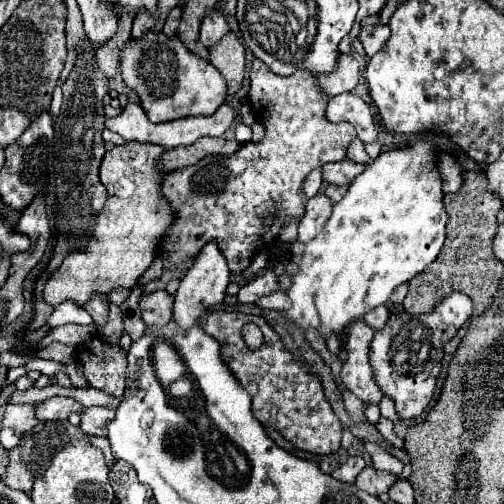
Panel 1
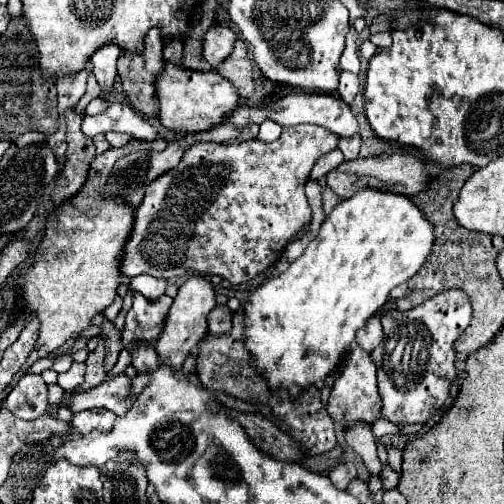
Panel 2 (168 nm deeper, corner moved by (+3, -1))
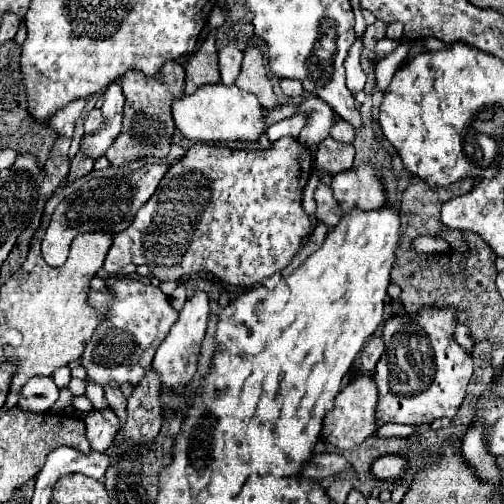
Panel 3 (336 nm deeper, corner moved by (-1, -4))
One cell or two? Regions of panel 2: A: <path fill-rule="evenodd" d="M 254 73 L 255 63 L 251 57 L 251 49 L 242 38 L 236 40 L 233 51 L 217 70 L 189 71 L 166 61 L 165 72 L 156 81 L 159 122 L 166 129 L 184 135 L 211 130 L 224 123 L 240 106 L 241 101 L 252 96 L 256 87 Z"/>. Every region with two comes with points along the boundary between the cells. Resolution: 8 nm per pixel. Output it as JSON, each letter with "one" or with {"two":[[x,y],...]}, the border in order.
{"A":{"two":[[215,70],[230,81],[242,100]]}}

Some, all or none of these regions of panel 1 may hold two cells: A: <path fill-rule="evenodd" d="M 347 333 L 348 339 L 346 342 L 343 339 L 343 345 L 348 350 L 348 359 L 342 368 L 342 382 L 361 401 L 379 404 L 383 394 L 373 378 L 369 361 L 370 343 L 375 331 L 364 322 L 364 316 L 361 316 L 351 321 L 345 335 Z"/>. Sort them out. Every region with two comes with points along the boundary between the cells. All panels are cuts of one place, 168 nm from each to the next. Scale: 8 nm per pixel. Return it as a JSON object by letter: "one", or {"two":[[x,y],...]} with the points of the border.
{"A":"one"}

